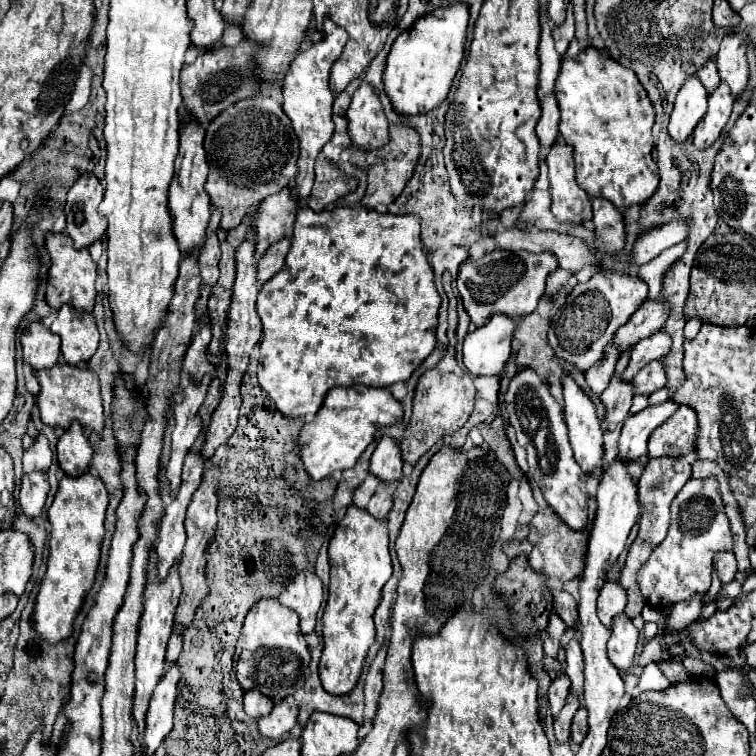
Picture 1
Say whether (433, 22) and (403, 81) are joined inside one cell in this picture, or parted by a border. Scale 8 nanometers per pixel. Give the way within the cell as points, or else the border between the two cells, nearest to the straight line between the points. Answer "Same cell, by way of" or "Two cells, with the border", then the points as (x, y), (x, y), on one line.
Same cell, by way of (413, 52)

